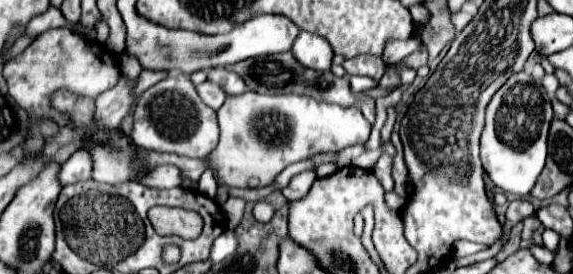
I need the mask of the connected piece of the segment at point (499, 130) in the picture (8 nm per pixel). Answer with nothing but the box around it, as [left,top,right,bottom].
[480,73,552,195]

